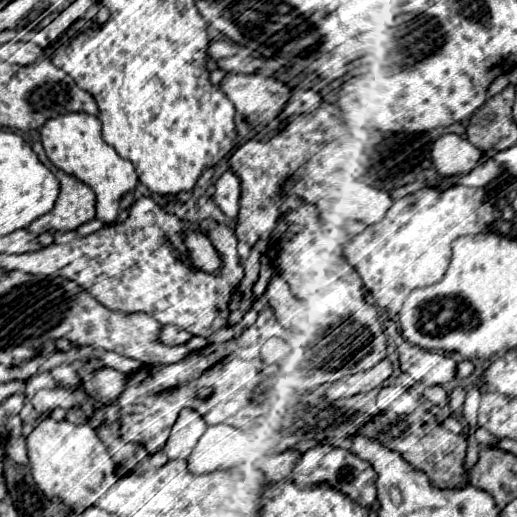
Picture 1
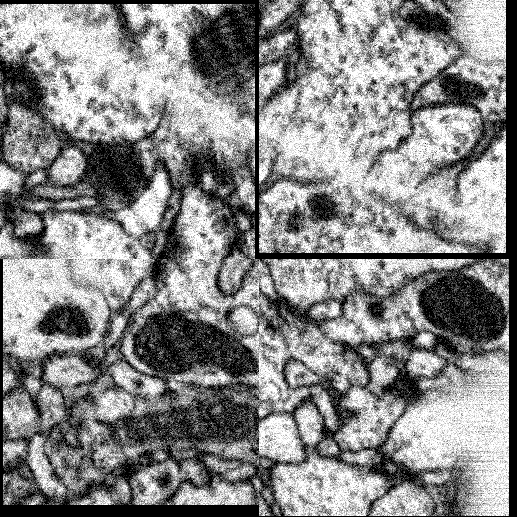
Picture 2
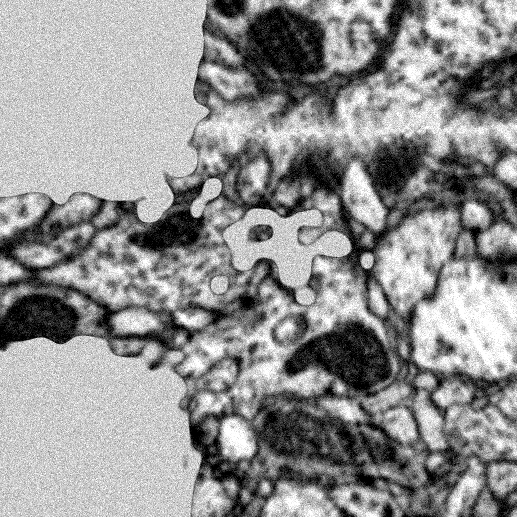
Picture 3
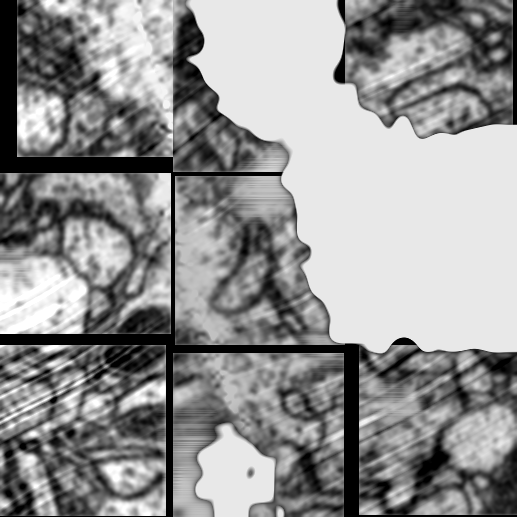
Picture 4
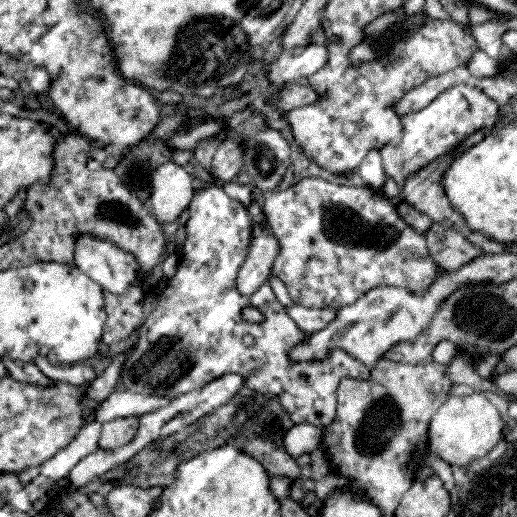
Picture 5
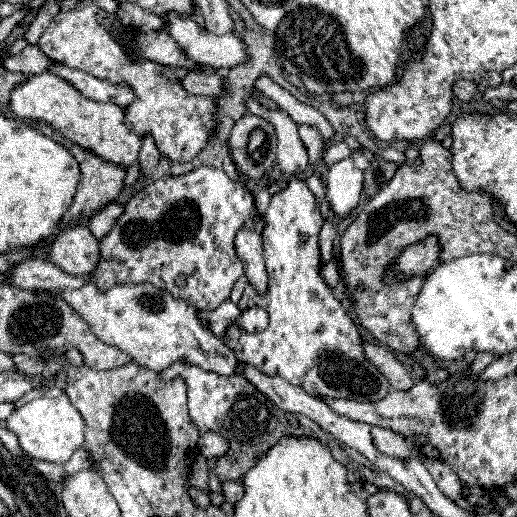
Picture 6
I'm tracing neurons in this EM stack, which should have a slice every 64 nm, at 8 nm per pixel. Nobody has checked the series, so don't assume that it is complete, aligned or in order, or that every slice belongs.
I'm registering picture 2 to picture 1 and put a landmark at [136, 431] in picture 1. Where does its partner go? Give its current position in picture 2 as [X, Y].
[357, 413]

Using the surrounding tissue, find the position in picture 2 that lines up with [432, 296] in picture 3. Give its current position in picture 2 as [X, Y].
[81, 274]

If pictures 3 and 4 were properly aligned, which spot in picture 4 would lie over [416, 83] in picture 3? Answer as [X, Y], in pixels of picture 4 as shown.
[124, 39]

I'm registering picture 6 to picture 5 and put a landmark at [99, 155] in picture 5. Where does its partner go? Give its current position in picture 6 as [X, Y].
[414, 154]

